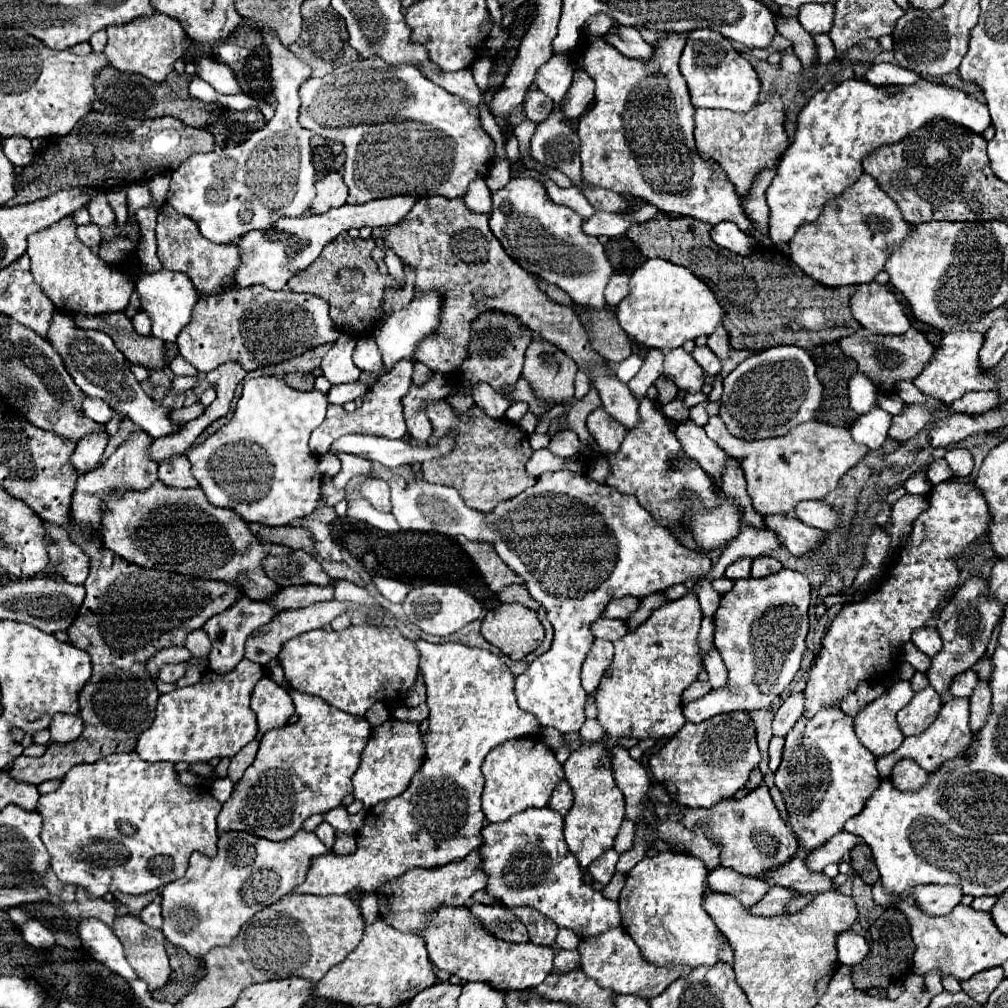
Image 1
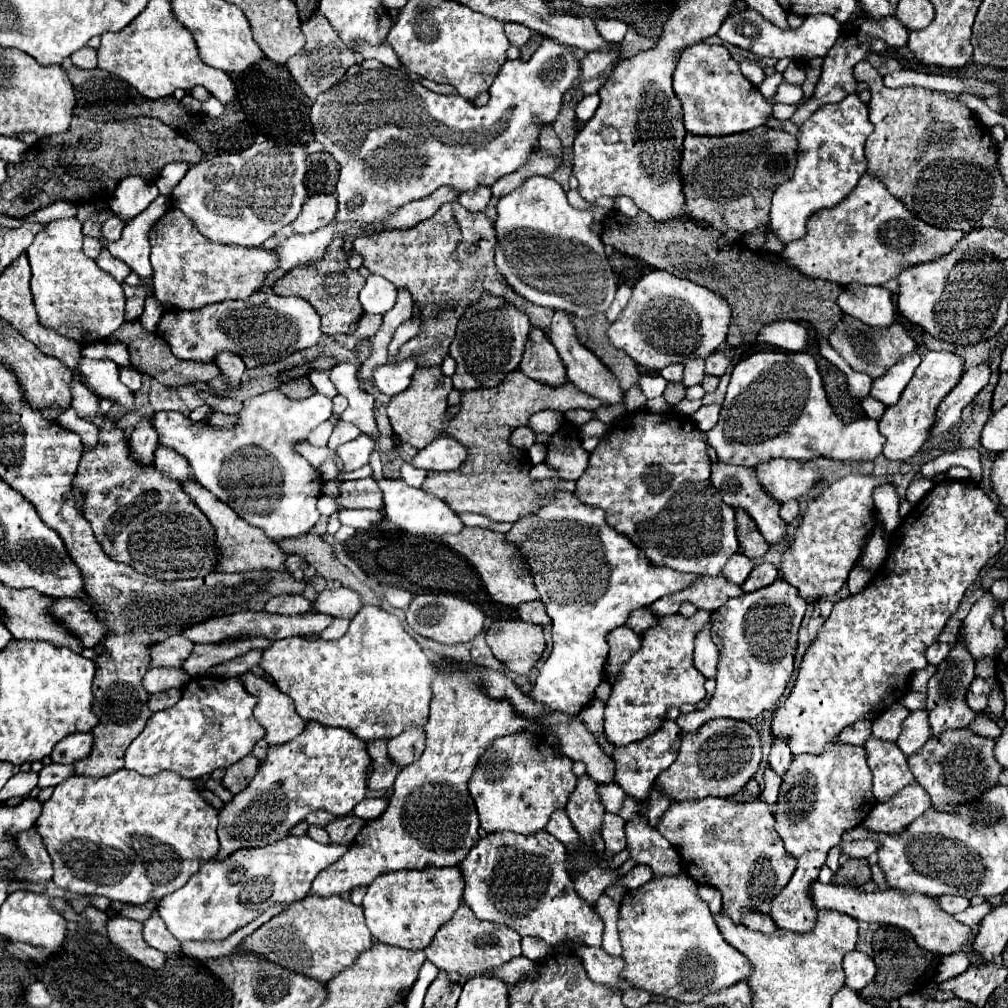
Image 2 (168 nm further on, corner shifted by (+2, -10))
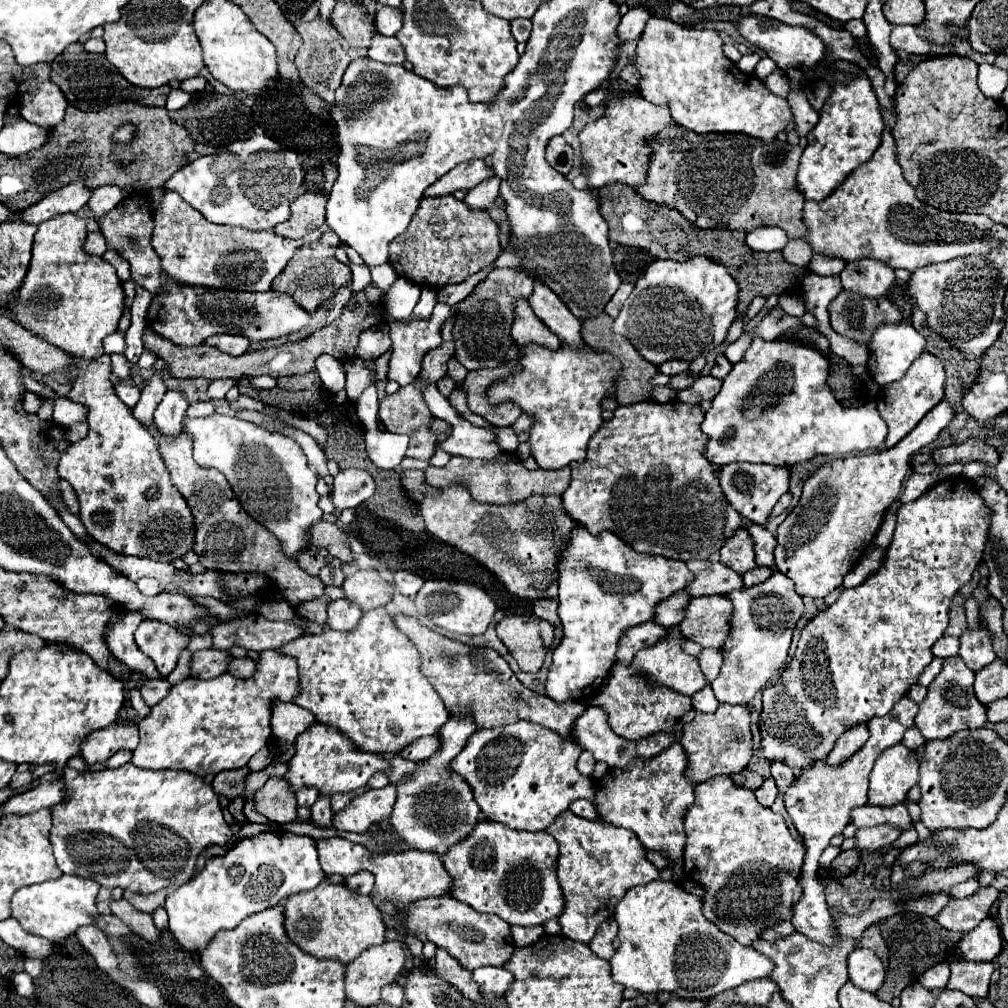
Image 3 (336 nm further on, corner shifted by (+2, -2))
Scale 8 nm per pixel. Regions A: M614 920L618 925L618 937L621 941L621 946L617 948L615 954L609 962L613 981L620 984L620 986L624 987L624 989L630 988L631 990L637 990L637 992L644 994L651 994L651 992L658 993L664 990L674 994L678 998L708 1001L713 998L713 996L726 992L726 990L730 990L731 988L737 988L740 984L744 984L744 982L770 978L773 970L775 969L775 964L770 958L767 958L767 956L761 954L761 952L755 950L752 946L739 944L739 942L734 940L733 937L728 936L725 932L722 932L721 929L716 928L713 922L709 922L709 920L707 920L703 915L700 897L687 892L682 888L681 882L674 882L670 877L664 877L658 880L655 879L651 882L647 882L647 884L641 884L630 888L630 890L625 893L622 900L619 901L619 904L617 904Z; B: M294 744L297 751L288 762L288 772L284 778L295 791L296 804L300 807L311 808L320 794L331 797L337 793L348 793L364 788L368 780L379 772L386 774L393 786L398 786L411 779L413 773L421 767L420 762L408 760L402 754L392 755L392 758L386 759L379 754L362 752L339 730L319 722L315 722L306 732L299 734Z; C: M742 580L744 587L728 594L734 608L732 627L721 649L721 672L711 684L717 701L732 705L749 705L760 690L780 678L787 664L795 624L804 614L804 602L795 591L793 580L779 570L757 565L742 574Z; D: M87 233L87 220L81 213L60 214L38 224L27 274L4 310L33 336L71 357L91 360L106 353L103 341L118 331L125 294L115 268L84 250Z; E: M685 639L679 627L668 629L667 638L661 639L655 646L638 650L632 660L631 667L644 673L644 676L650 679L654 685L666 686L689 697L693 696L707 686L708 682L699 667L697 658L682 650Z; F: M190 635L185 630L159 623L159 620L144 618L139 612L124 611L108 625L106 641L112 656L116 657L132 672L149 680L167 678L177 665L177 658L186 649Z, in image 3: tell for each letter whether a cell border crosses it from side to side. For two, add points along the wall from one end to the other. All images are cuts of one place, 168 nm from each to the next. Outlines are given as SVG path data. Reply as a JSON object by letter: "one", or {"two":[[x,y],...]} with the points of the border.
{"A":"one","B":{"two":[[295,792],[301,787],[313,786],[320,793]]},"C":{"two":[[774,569],[764,581],[744,587]]},"D":"one","E":"one","F":{"two":[[143,617],[134,630],[134,643],[152,661],[162,676]]}}

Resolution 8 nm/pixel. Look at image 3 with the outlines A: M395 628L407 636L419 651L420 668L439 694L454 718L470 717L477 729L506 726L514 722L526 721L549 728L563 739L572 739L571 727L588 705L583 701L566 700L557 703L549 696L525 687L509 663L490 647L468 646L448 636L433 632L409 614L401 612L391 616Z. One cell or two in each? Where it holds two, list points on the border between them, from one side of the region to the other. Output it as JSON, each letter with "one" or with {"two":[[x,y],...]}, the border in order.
{"A":"one"}

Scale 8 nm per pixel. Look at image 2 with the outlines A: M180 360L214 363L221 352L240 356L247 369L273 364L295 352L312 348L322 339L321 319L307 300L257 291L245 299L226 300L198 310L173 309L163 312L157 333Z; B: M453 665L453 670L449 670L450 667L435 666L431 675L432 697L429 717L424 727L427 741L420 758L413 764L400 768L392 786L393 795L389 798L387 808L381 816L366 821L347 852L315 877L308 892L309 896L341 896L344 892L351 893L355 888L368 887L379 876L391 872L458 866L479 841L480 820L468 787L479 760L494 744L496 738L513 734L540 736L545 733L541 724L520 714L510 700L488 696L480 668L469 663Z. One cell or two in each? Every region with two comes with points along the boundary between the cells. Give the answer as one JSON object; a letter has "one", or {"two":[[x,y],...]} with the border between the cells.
{"A":"one","B":"one"}

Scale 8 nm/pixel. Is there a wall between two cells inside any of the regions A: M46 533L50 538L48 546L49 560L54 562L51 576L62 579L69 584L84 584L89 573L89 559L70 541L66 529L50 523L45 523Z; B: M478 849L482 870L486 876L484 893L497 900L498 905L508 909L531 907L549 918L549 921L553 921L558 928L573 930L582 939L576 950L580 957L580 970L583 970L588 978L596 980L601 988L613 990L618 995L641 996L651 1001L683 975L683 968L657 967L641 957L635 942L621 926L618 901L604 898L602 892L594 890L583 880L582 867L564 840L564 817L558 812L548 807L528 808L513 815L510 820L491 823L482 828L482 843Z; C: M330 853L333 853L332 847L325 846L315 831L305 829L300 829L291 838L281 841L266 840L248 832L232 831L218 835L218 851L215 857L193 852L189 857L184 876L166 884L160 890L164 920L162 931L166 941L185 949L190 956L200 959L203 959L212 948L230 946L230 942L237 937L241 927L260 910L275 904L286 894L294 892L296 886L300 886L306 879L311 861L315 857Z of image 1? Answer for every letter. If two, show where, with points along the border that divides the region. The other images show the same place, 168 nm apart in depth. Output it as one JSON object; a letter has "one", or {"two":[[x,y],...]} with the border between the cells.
{"A":"one","B":{"two":[[620,926],[617,925],[596,935],[581,938]]},"C":"one"}

